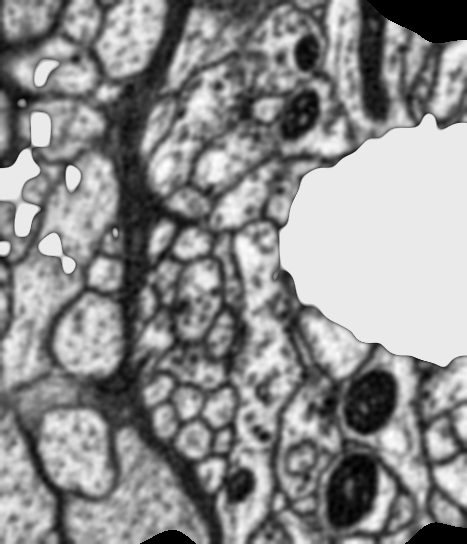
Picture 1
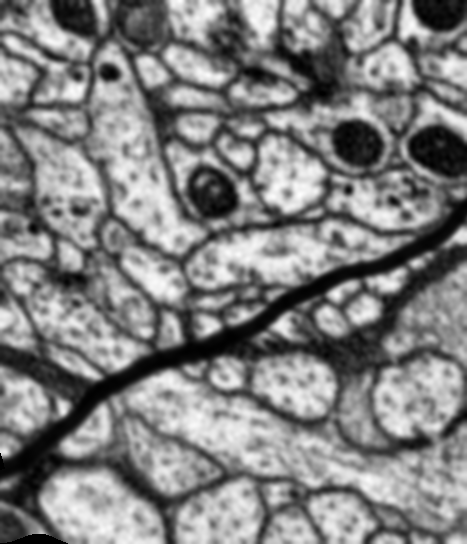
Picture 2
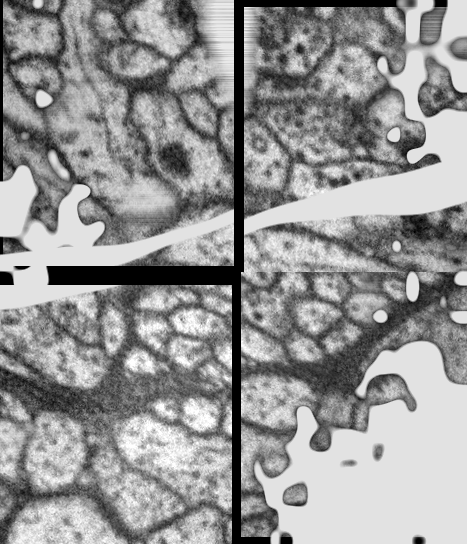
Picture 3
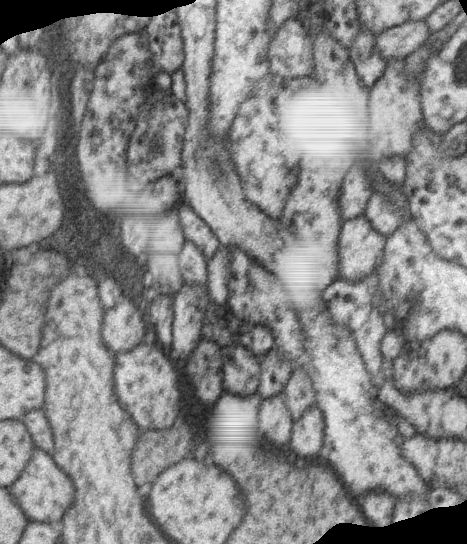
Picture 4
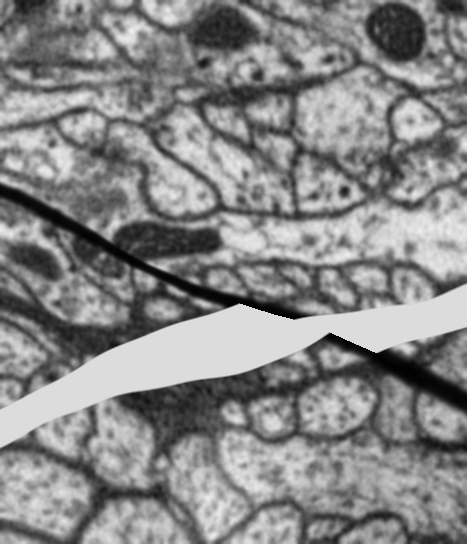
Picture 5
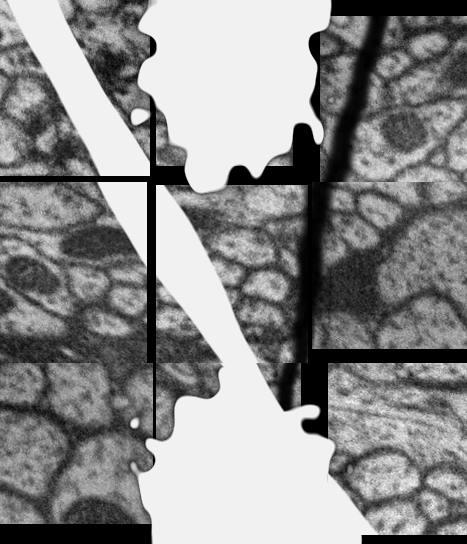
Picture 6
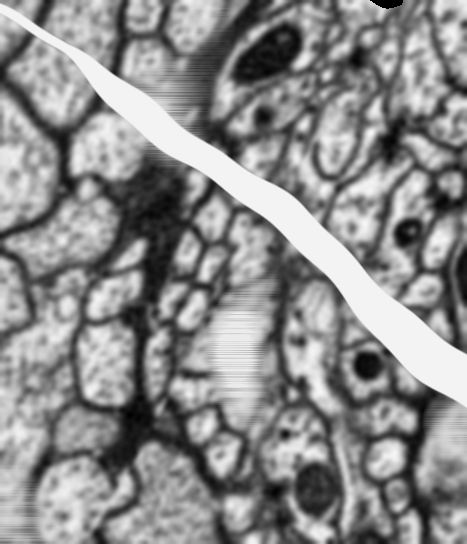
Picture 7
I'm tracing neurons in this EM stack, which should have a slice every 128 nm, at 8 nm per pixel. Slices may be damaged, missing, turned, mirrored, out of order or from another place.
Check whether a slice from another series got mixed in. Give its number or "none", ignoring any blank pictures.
none

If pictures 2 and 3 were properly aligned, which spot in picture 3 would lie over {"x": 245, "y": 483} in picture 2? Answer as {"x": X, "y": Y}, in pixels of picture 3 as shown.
{"x": 209, "y": 523}

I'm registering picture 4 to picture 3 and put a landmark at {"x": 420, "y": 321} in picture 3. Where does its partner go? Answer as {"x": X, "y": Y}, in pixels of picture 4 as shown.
{"x": 280, "y": 485}

